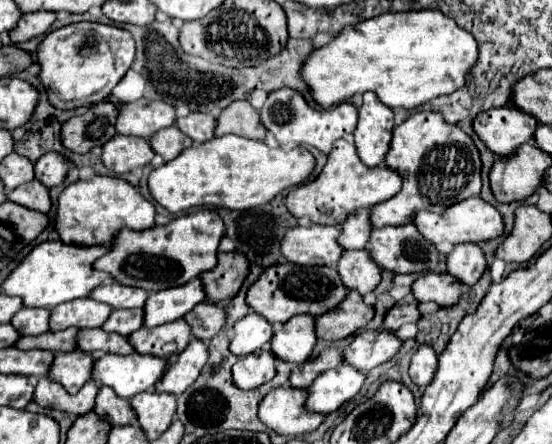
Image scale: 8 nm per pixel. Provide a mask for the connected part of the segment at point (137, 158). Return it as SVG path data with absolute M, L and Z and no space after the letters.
M115 134L105 146L101 154L101 162L107 170L115 174L125 174L135 168L141 168L151 162L155 152L151 150L149 142L139 136L123 136Z

